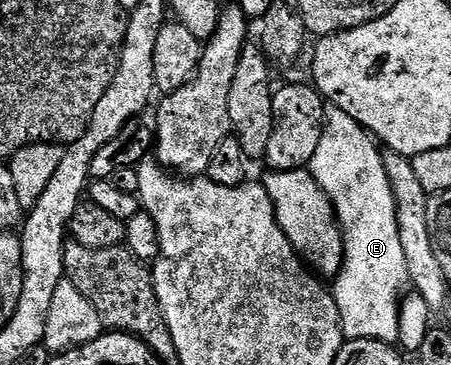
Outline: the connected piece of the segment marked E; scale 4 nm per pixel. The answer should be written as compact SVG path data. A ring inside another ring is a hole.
M331 107L321 145L317 145L317 153L313 153L309 170L331 198L335 218L343 229L347 253L343 257L343 270L334 276L333 294L344 336L398 344L400 304L412 281L397 227L395 193L380 144L370 131L353 121L349 113Z

